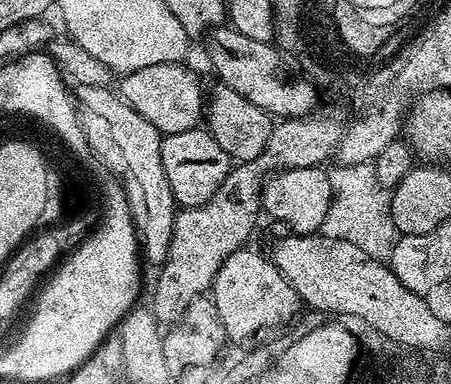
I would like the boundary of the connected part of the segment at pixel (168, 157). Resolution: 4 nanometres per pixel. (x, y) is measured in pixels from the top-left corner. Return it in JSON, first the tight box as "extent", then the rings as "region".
{"extent":[161,129,231,208],"region":[[[205,129],[164,136],[161,140],[161,156],[163,173],[167,173],[167,185],[171,185],[171,193],[182,208],[198,207],[211,201],[215,189],[223,185],[231,166],[229,155],[219,149],[219,141],[215,141],[215,137]]]}

